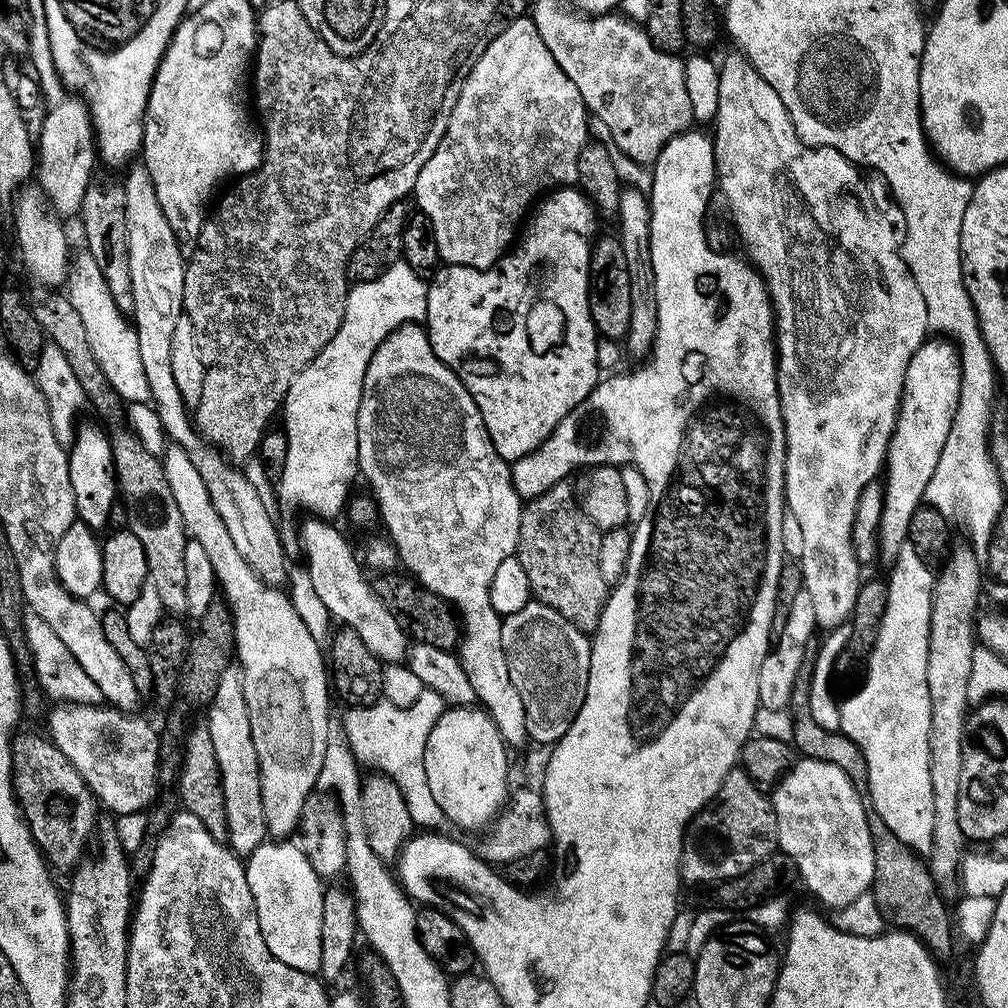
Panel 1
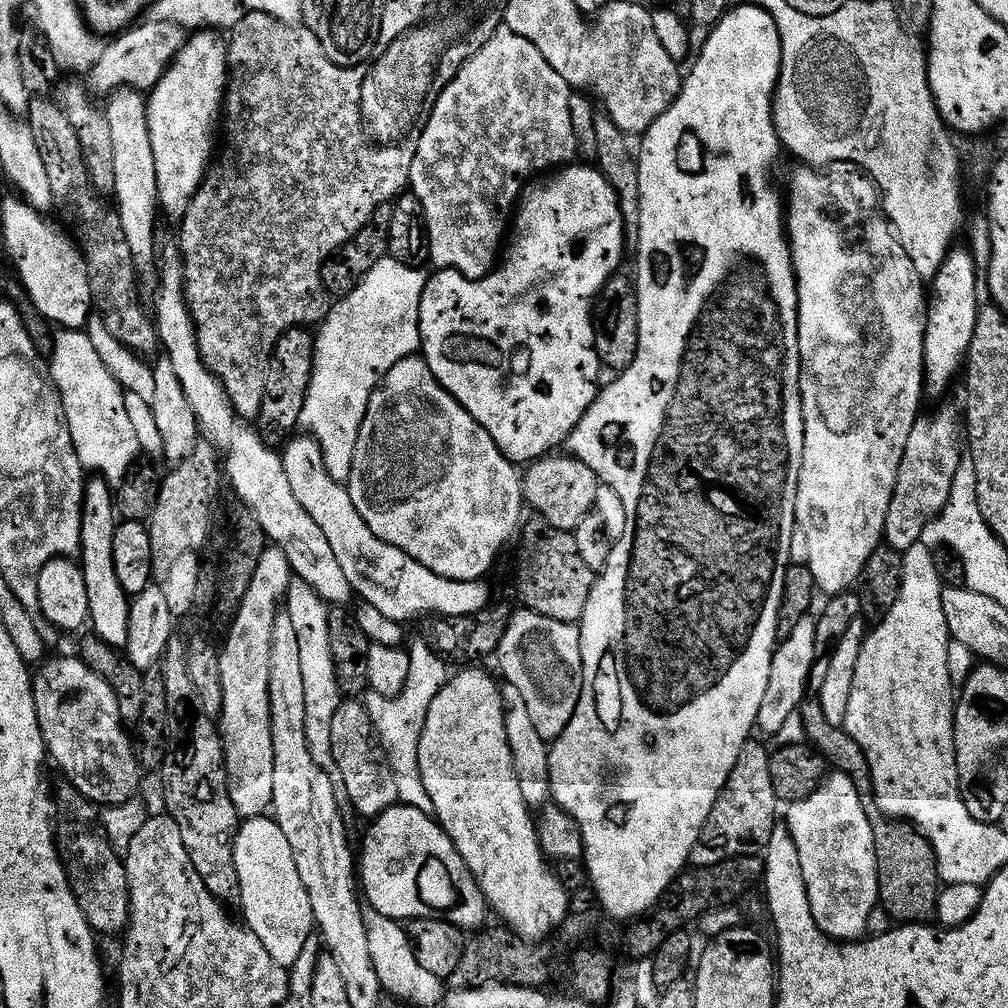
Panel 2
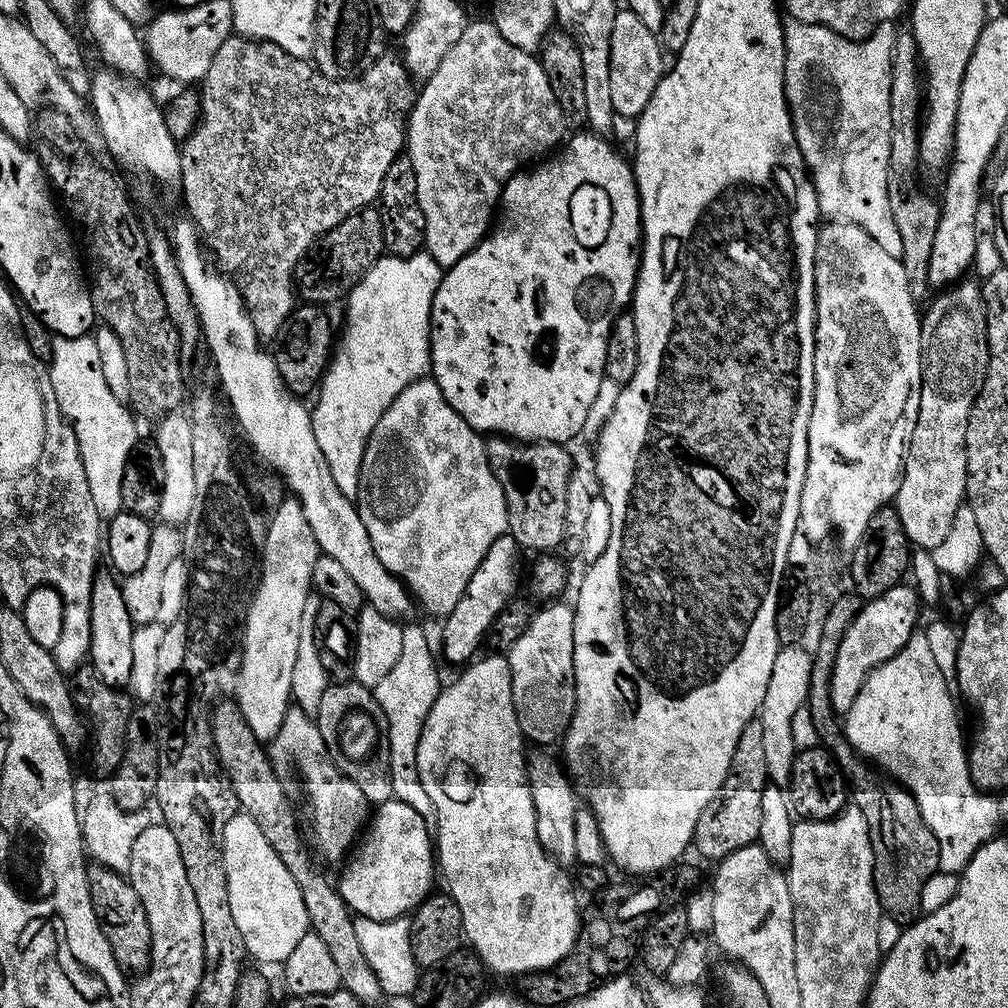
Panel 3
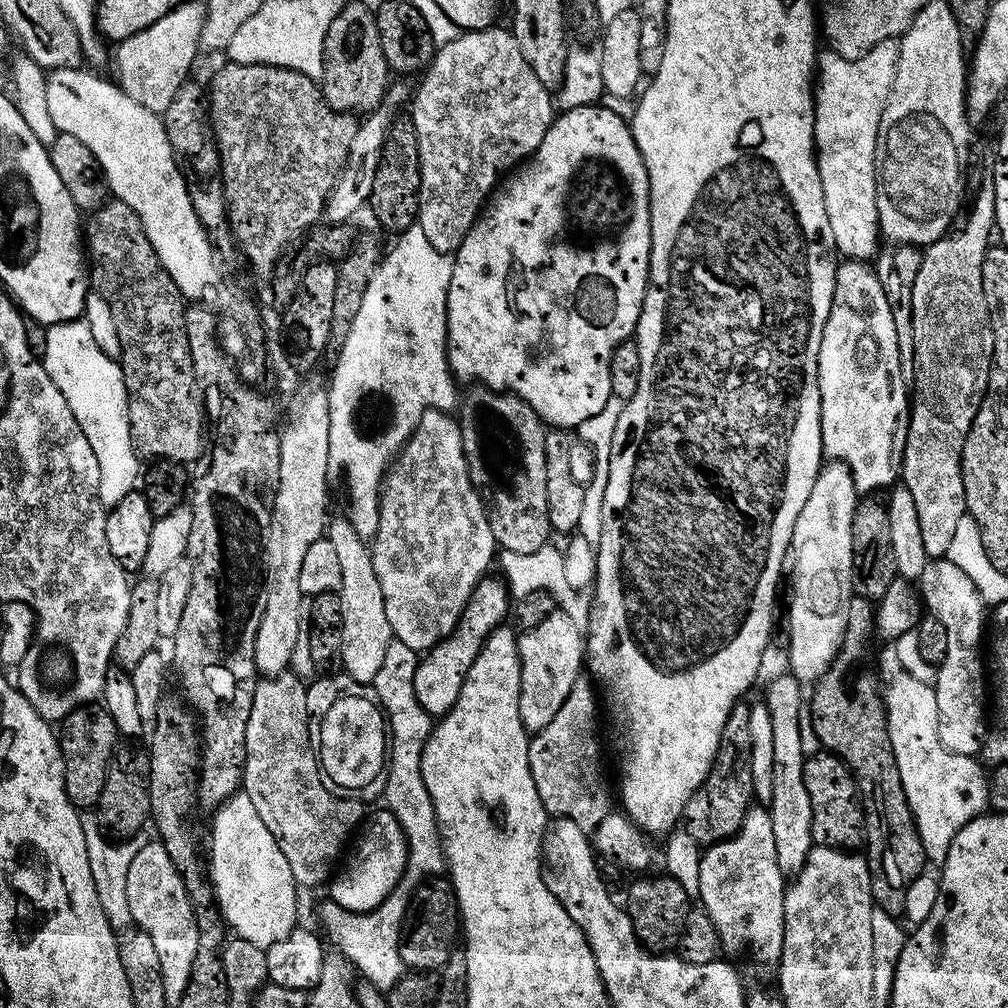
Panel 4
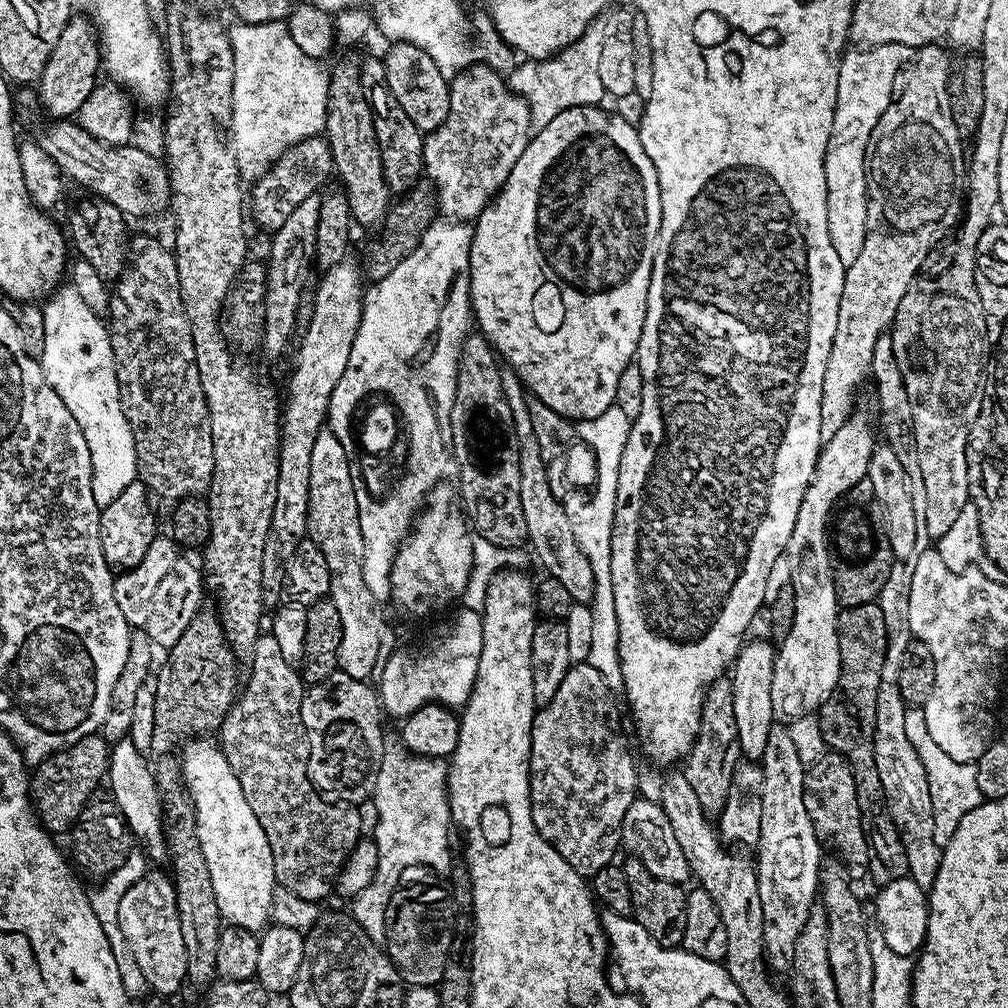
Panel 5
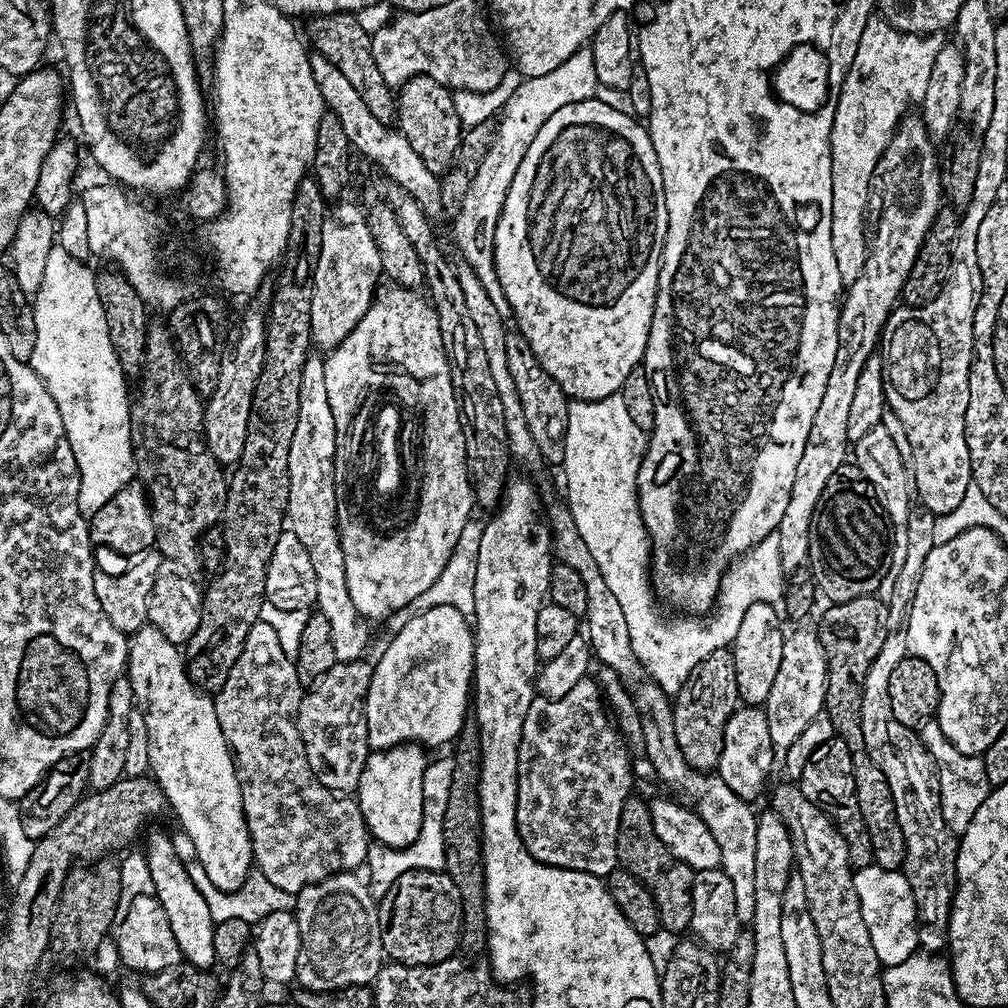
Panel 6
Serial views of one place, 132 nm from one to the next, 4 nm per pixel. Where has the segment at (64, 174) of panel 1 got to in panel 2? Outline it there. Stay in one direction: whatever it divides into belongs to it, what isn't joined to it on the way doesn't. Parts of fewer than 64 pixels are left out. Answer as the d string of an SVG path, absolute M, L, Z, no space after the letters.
M148 18L145 24L139 23L133 23L127 30L121 31L105 43L102 56L93 68L86 72L86 84L93 93L108 94L119 86L150 90L160 81L161 73L171 63L174 55L174 43L172 44L171 38L168 37L169 21Z

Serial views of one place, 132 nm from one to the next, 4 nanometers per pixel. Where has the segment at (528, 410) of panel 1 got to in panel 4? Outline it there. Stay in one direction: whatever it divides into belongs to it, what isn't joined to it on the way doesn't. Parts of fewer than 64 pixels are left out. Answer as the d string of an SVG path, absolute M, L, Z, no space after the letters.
M594 103L561 111L559 115L553 119L552 124L546 130L546 138L542 138L542 142L537 146L536 151L532 153L531 157L523 161L523 163L489 195L480 215L477 216L475 222L472 224L471 230L466 234L462 246L457 248L452 256L450 290L446 294L446 334L448 335L449 373L451 373L457 381L465 380L465 385L472 386L477 384L486 388L494 388L497 392L510 392L513 396L522 398L540 415L545 425L551 426L556 430L579 429L580 424L586 422L586 418L598 414L598 410L602 410L602 406L606 406L608 399L613 396L610 390L610 358L612 357L612 351L615 350L623 340L629 339L629 337L635 333L636 323L640 321L640 314L644 310L644 295L648 293L648 263L650 262L650 254L652 253L652 223L650 222L650 182L646 174L646 166L644 165L642 154L638 150L638 146L632 137L632 129L629 121L625 119L625 117L623 120L612 108L600 107L601 105L599 103Z

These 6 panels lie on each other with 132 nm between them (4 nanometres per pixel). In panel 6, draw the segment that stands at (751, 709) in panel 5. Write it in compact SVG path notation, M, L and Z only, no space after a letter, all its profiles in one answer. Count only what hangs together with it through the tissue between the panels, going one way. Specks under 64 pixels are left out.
M754 602L754 606L750 606L750 610L746 610L742 617L738 638L734 638L730 646L734 658L734 674L738 674L738 694L745 705L763 706L768 701L774 678L778 674L778 666L782 666L782 646L786 631L780 625L780 620L782 621L782 616L777 605Z

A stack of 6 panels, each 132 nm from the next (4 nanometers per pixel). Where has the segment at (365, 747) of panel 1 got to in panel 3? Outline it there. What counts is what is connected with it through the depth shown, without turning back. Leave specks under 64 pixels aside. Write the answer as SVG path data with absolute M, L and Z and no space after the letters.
M416 624L402 627L402 650L398 653L398 662L394 662L390 674L386 674L382 682L378 682L374 691L378 706L388 723L387 757L390 762L393 797L406 802L406 806L414 806L414 810L418 810L418 814L422 814L422 818L429 822L435 821L436 811L418 774L418 742L422 738L426 714L430 714L430 706L434 706L441 687L442 681L436 673L436 660L432 657L427 634Z

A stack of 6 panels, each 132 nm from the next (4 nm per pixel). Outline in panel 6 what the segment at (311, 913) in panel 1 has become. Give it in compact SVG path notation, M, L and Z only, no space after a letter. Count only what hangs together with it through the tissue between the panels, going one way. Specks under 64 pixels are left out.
M145 626L138 631L133 632L130 636L128 646L128 663L126 665L126 675L128 681L132 684L132 689L136 695L135 707L144 715L146 722L146 738L148 739L148 766L150 769L151 779L160 785L164 792L164 798L169 809L176 811L176 816L180 819L180 824L184 827L184 832L188 835L188 840L192 843L192 848L196 851L194 856L195 863L202 866L202 870L206 870L206 878L210 878L210 882L214 882L214 886L223 892L237 892L244 884L244 879L248 877L249 872L253 871L254 861L252 859L252 843L250 842L250 834L246 826L246 818L242 810L242 794L238 786L238 778L236 777L236 767L232 761L232 751L228 749L226 738L222 734L222 726L218 726L218 714L216 713L216 701L209 693L201 690L197 685L193 684L192 679L188 677L188 666L186 656L177 645L171 644L166 638L166 634L162 634L162 630L151 626Z

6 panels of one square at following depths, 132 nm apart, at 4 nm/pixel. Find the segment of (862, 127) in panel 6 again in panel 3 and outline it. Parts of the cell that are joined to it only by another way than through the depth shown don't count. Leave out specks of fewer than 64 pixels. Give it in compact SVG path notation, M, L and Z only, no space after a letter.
M791 18L783 21L784 26L784 93L788 99L788 111L792 114L792 125L798 142L798 150L808 167L808 175L812 177L812 185L816 187L816 197L820 207L821 217L832 222L857 224L886 250L886 254L899 256L902 250L902 238L898 238L898 226L894 226L894 218L890 214L890 198L888 197L888 178L892 162L892 107L890 94L892 93L892 47L896 41L897 29L891 23L880 24L864 40L848 40L838 34L833 28L821 24L807 24L801 20Z

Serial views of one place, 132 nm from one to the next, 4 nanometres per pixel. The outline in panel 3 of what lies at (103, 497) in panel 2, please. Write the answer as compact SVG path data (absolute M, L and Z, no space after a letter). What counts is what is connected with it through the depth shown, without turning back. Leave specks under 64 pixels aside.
M100 570L91 577L92 593L88 600L88 652L90 663L102 682L111 688L123 689L130 678L132 629L130 610L126 610L126 598L121 581L111 571Z

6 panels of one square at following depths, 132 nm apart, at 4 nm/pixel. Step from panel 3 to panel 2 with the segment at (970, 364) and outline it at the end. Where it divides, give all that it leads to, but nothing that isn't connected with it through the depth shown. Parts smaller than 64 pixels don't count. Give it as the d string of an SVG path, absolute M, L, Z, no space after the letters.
M940 408L933 416L921 415L906 438L900 472L892 487L890 506L886 510L883 543L903 554L918 543L923 527L937 517L950 494L954 474L962 463L962 424L948 408Z

